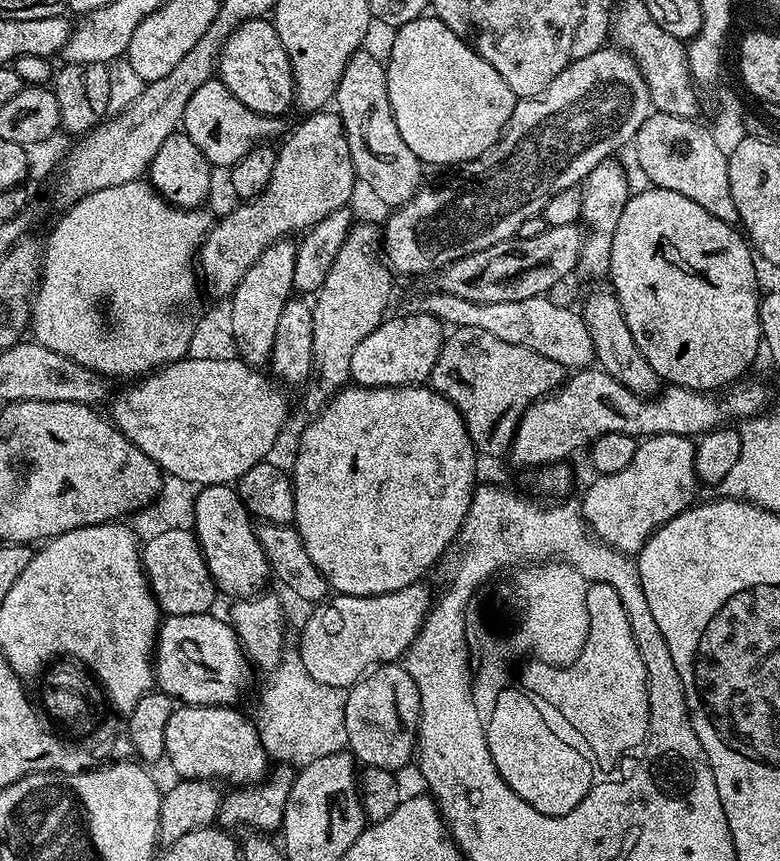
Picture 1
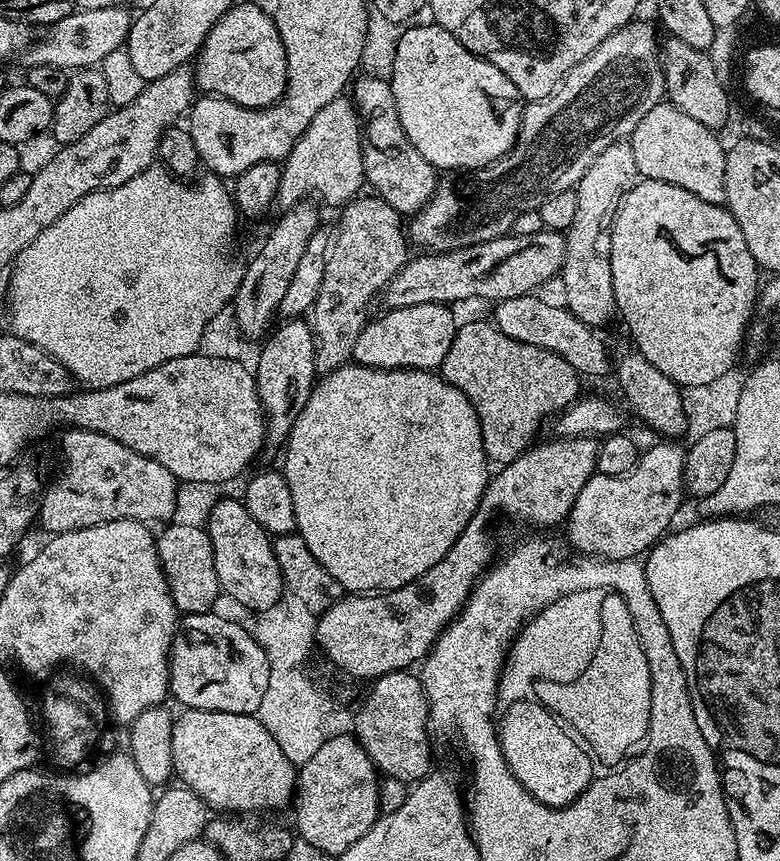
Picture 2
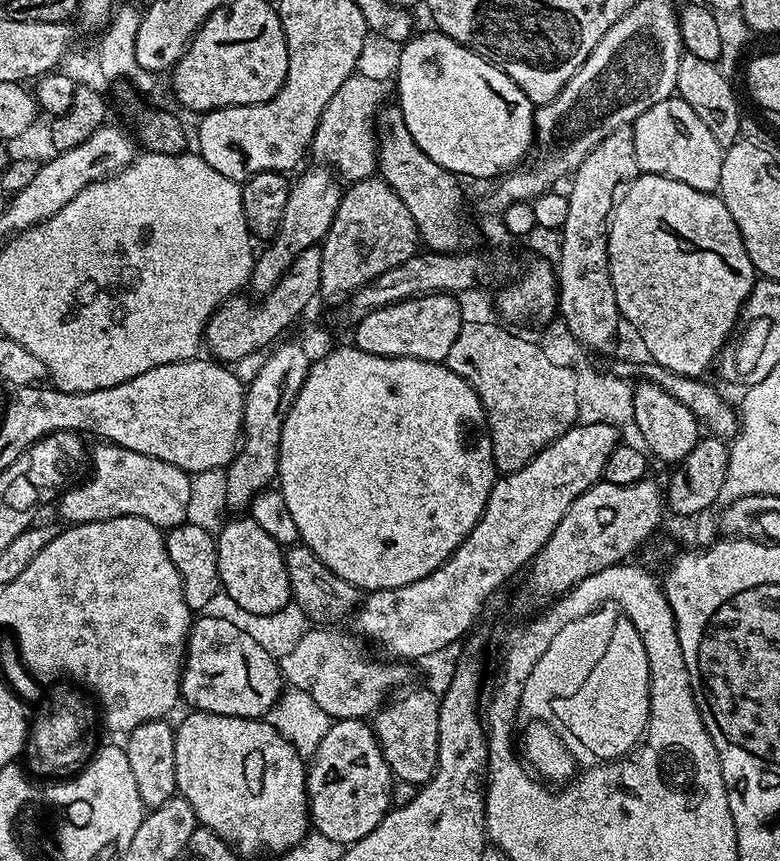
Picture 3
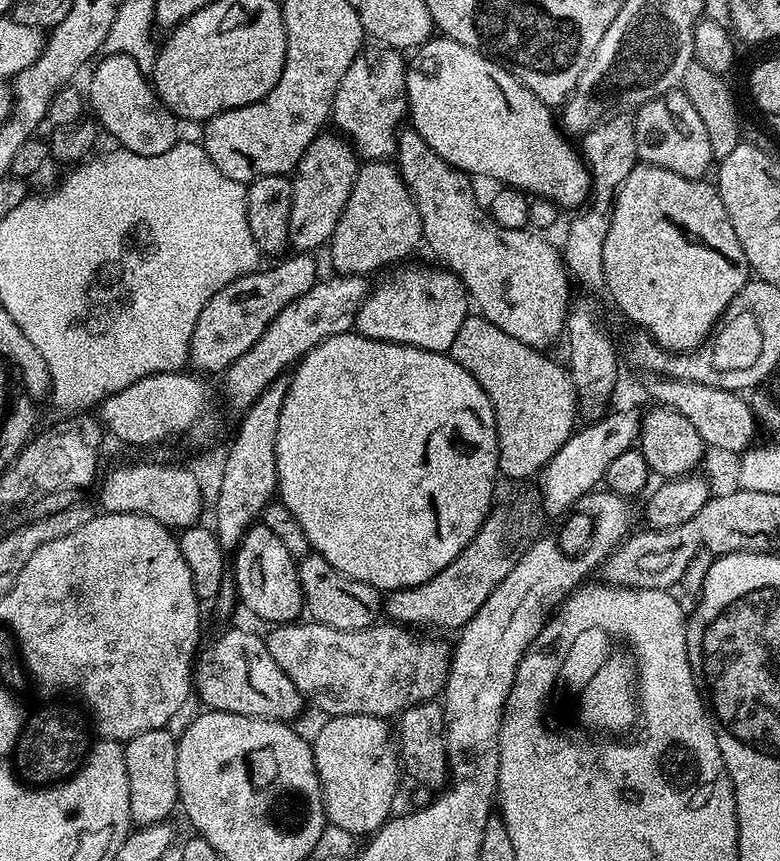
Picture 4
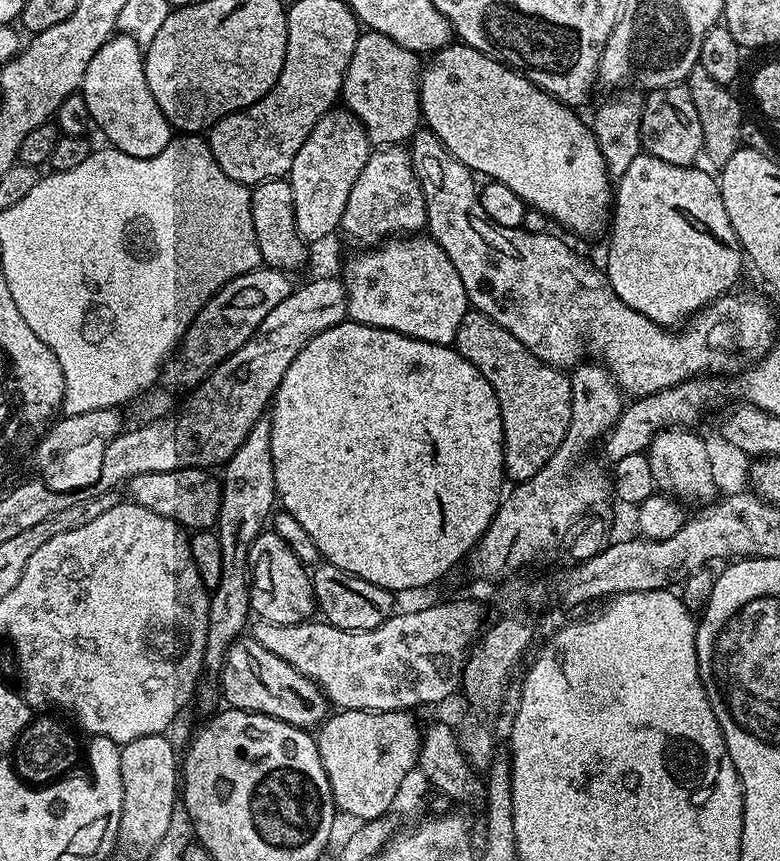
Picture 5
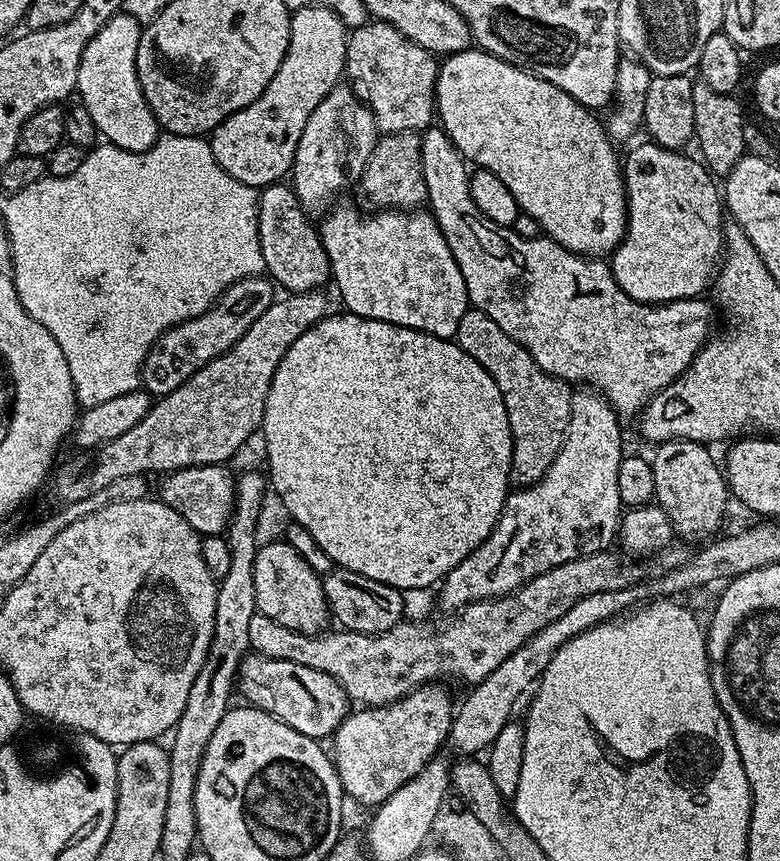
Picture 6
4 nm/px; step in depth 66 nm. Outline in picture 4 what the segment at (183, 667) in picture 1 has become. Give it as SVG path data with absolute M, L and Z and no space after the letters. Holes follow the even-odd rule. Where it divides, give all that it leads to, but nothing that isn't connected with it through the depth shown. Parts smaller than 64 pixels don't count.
M232 628L218 635L212 642L205 643L205 646L199 651L194 665L194 690L207 709L234 713L239 716L262 717L288 722L297 719L304 708L303 696L294 686L294 682L290 681L289 676L271 657L265 639L242 628Z

